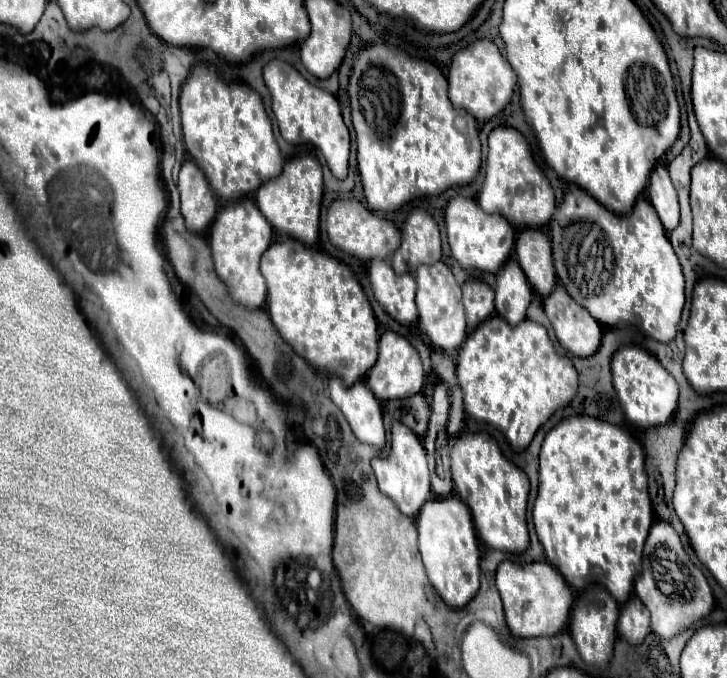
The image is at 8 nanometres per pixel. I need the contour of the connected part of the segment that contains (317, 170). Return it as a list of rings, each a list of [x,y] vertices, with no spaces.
[[[298,153],[296,157],[288,159],[284,171],[276,179],[268,179],[256,191],[256,205],[268,217],[270,225],[304,241],[304,245],[314,245],[318,239],[318,223],[320,223],[320,201],[322,201],[322,165],[314,153]]]

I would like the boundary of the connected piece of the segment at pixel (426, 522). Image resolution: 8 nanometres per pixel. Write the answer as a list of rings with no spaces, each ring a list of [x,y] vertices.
[[[456,495],[432,497],[418,513],[416,527],[420,533],[418,547],[430,583],[446,605],[454,609],[468,605],[480,587],[480,547],[468,505],[464,505]]]

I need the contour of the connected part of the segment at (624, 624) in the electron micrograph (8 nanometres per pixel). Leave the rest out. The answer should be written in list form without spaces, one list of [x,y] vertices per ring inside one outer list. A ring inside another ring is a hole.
[[[632,593],[630,599],[622,605],[620,619],[618,619],[618,633],[634,645],[644,641],[644,637],[650,633],[648,609],[644,607],[644,603],[636,593]]]

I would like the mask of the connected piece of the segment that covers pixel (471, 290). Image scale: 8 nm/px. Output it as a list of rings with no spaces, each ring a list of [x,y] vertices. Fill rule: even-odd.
[[[468,279],[462,285],[462,303],[466,309],[468,329],[476,329],[480,321],[486,321],[494,313],[492,287],[480,279]]]

